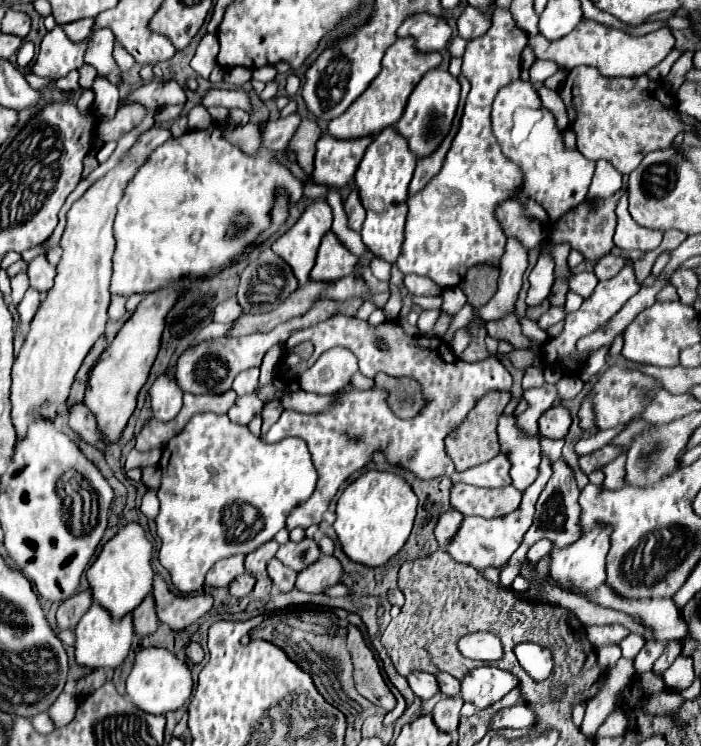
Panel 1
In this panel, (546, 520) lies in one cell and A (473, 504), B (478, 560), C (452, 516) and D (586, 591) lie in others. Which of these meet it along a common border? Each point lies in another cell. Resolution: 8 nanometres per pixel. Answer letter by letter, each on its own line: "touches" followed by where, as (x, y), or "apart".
A: apart
B: touches (532, 518)
C: apart
D: touches (567, 545)

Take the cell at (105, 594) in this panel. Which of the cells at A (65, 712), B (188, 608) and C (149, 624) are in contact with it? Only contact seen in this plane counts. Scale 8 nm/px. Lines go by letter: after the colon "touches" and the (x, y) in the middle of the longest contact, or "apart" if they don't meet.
A: apart
B: touches (151, 583)
C: touches (140, 602)

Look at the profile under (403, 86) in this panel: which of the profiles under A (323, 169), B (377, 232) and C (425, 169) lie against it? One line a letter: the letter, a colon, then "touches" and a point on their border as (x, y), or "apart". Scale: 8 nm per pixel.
A: touches (347, 139)
B: touches (382, 130)
C: apart

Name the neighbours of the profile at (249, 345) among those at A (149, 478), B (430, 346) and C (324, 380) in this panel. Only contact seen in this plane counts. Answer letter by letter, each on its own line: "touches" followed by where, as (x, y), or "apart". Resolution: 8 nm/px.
A: apart
B: touches (319, 322)
C: apart

